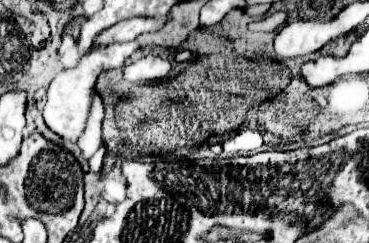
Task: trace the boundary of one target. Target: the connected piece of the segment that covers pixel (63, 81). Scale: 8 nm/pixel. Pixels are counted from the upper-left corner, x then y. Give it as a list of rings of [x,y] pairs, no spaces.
[[[129,41],[129,43],[113,43],[109,47],[103,47],[103,49],[95,49],[91,51],[89,55],[81,57],[81,61],[71,67],[71,69],[63,69],[49,85],[47,89],[47,105],[43,109],[43,119],[45,119],[45,125],[57,133],[61,139],[65,141],[71,141],[71,143],[77,143],[77,139],[81,137],[81,133],[85,131],[85,125],[87,125],[87,117],[89,117],[89,109],[91,109],[91,103],[93,103],[93,95],[91,93],[91,87],[95,87],[95,81],[99,77],[101,71],[107,71],[107,69],[115,69],[115,67],[123,67],[125,59],[137,49],[139,45],[135,41]]]

